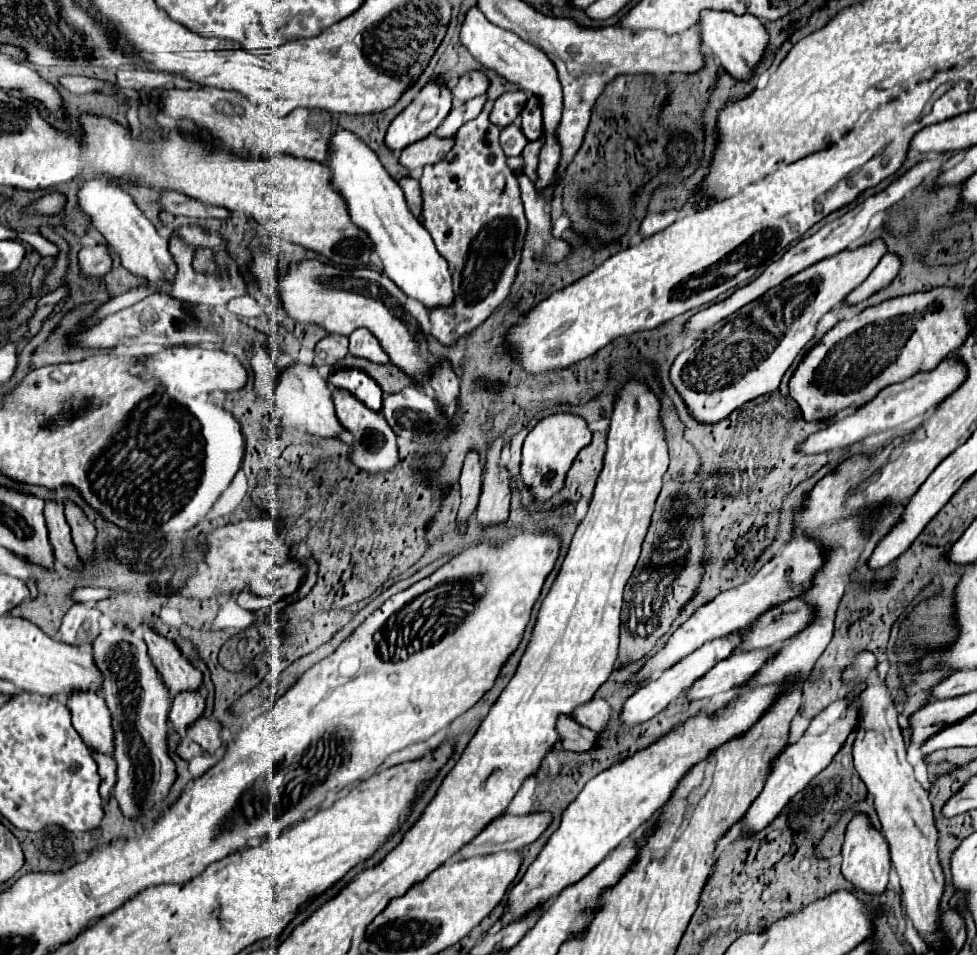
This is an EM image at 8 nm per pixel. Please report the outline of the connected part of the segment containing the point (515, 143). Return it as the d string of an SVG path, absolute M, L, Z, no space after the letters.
M508 125L508 127L504 127L502 129L502 133L500 133L500 145L502 145L502 149L504 149L504 153L508 155L508 157L514 157L514 155L520 155L522 153L522 149L526 147L526 137L524 137L524 133L520 133L520 127L518 125Z

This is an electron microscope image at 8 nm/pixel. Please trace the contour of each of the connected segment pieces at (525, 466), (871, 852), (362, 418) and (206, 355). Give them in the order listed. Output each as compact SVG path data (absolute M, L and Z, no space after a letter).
M556 413L548 419L542 419L526 437L522 449L522 479L532 489L538 501L548 501L554 493L562 489L564 477L572 465L572 459L584 449L592 439L592 433L586 427L586 421L576 415Z
M856 815L846 831L846 841L842 845L842 875L852 881L858 889L866 893L882 893L888 883L888 871L890 871L890 853L886 839L874 831L868 823L866 815Z
M334 389L332 399L336 405L336 415L338 415L340 423L354 435L352 461L370 473L392 469L398 463L398 445L396 445L396 435L390 429L390 425L386 423L386 419L382 417L382 413L368 409L352 393L346 393L346 389Z
M170 347L158 355L146 359L146 373L154 379L160 379L166 387L186 389L186 393L200 395L210 391L238 391L246 385L248 373L242 363L226 351L220 349L202 349L202 347Z

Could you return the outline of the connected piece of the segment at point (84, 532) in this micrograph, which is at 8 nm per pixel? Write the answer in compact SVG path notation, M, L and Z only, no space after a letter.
M66 503L66 521L72 527L72 539L74 545L78 549L80 557L90 557L90 553L94 553L94 539L96 539L96 529L94 525L86 519L86 515L82 513L80 507L76 507L74 503Z

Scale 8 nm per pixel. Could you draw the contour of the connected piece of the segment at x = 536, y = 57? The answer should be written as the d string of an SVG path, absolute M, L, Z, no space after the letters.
M472 7L468 11L462 31L460 31L460 41L464 47L470 49L470 53L482 65L494 69L498 75L506 77L508 81L518 83L522 91L530 91L532 95L536 95L540 99L542 119L544 119L544 133L542 133L544 145L542 145L542 153L538 159L538 179L534 181L534 185L536 185L538 193L542 193L546 187L556 187L560 183L558 165L560 165L560 157L562 157L562 151L558 145L558 119L562 117L562 85L558 81L554 63L540 49L522 41L516 33L492 25L478 7Z

